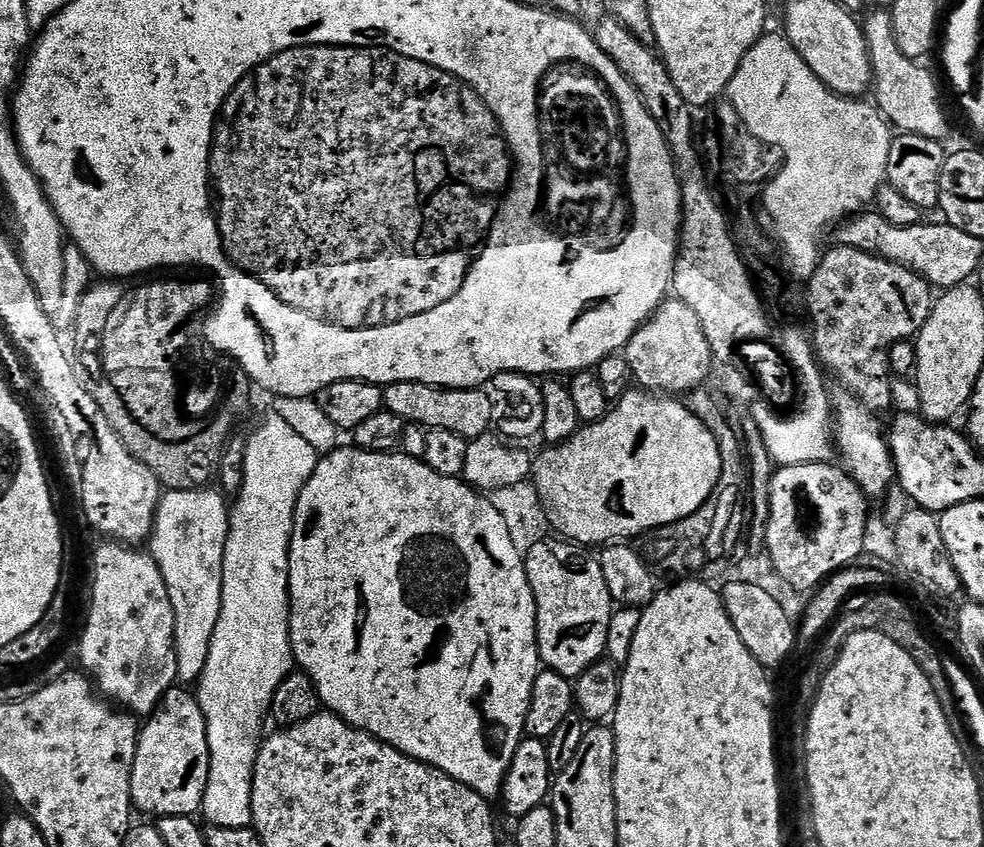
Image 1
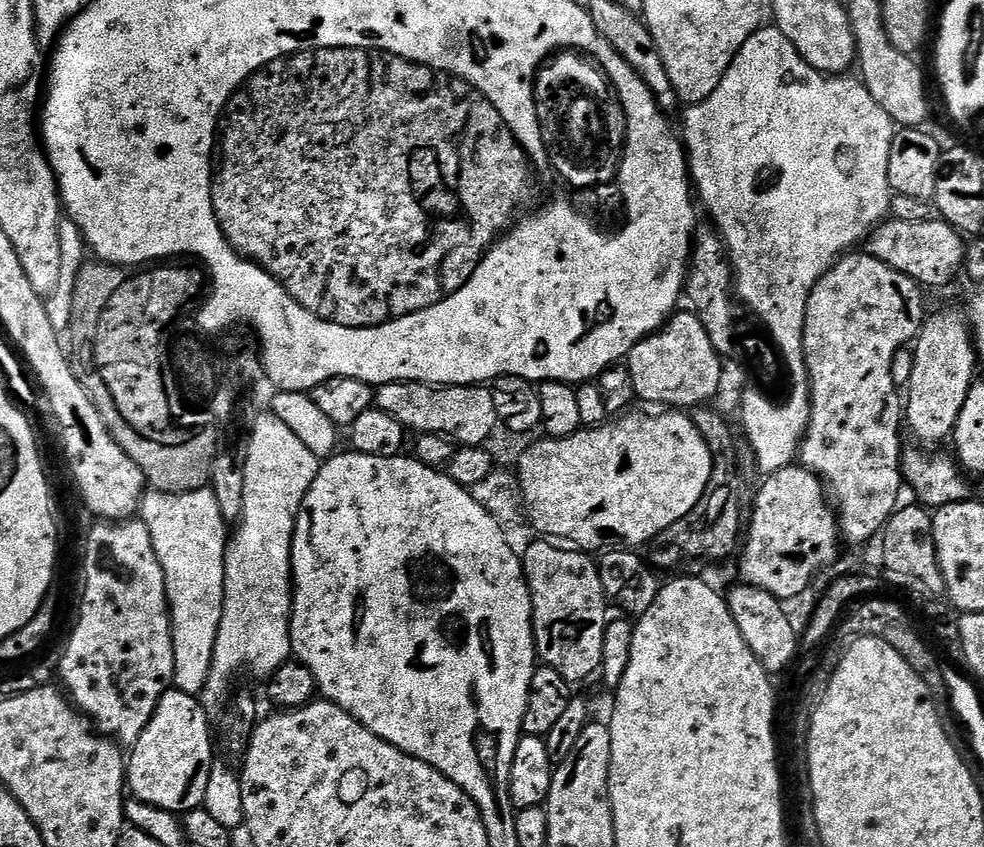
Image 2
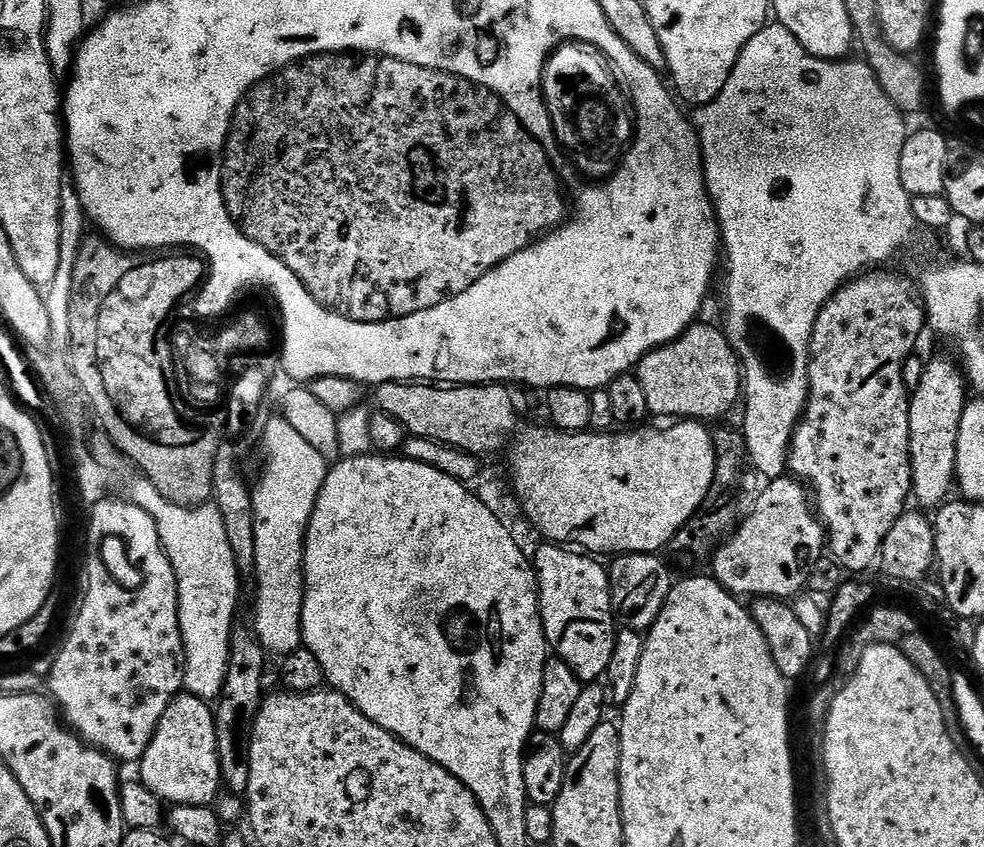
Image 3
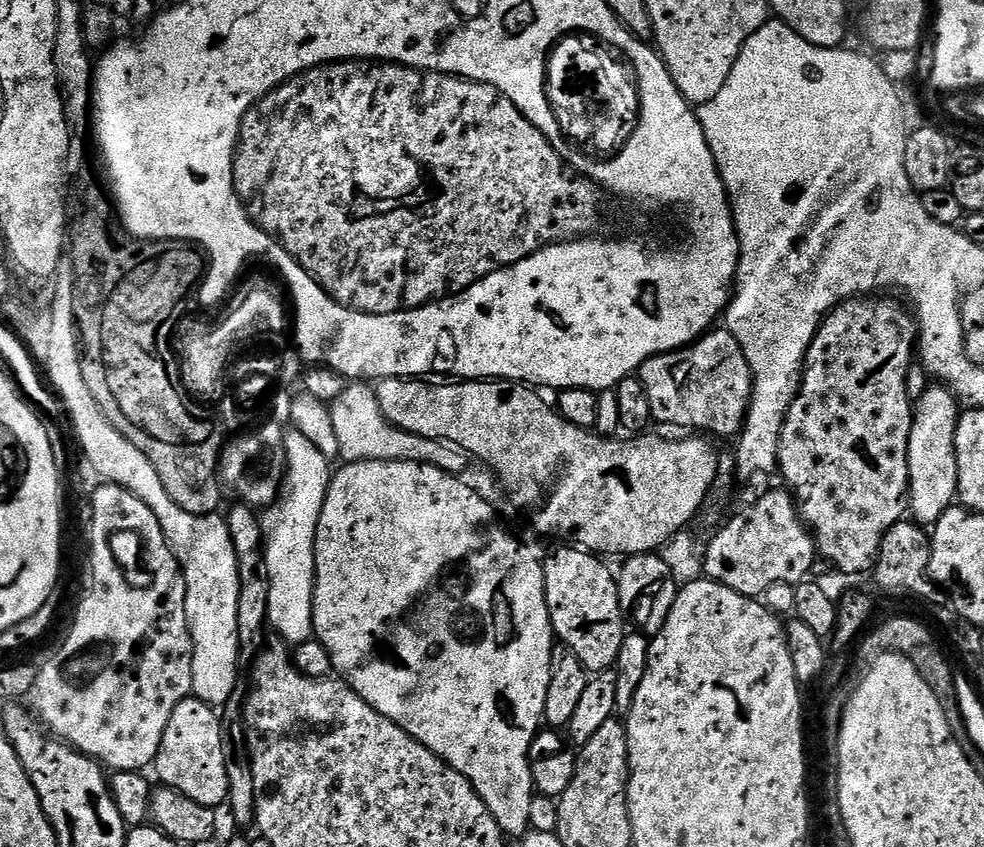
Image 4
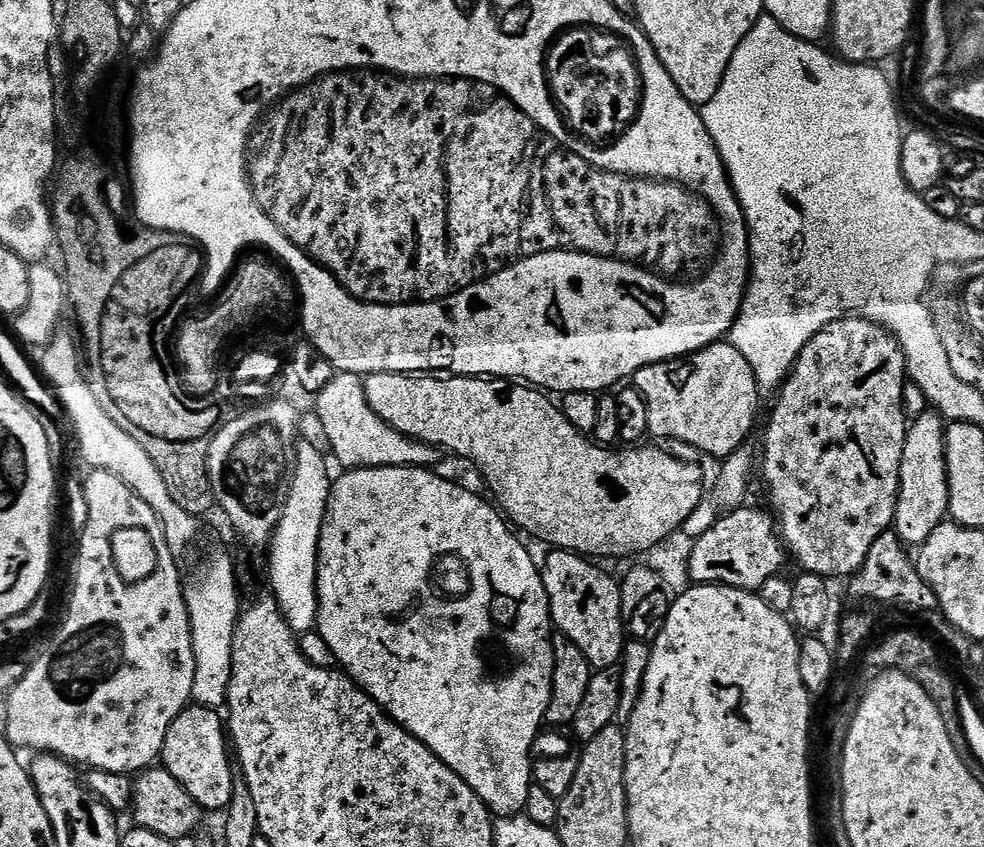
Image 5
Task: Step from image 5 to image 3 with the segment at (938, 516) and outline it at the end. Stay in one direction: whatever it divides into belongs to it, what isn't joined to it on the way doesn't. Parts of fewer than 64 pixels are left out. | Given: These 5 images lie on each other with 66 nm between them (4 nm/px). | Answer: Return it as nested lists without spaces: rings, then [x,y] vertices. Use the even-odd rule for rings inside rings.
[[[928,360],[918,388],[910,392],[908,413],[910,414],[910,446],[908,454],[912,458],[912,491],[915,499],[925,504],[925,509],[935,509],[949,499],[948,491],[953,491],[956,479],[956,447],[958,446],[958,426],[962,422],[966,395],[966,376],[961,365],[952,360]]]

